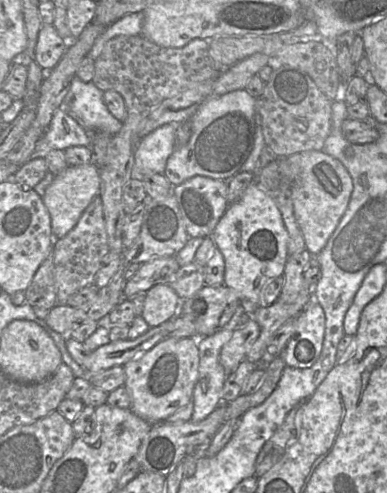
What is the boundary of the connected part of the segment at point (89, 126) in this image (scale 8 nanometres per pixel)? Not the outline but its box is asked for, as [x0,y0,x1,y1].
[65,76,122,136]

